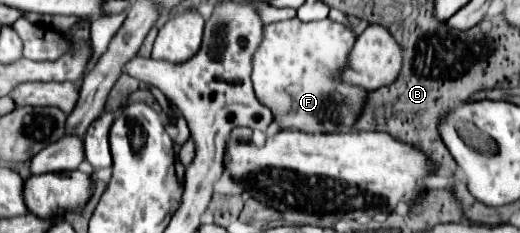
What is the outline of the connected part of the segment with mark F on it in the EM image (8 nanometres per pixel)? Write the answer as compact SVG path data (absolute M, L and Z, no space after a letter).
M298 17L290 21L278 21L266 25L264 41L260 43L254 55L254 71L252 83L258 101L268 107L274 115L278 129L298 129L304 133L340 133L340 131L354 131L362 109L366 107L366 99L370 95L368 89L346 83L342 75L342 67L348 67L348 55L356 43L358 35L350 31L350 27L342 23L334 23L330 19L302 23Z

